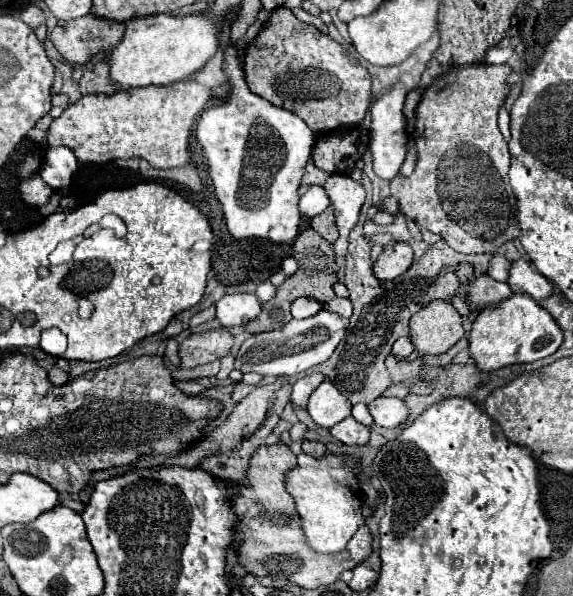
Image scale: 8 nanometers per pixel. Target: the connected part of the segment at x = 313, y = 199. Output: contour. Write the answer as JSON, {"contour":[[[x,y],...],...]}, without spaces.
{"contour":[[[311,186],[299,200],[299,210],[307,218],[315,218],[321,212],[325,212],[329,206],[329,198],[321,186]]]}

